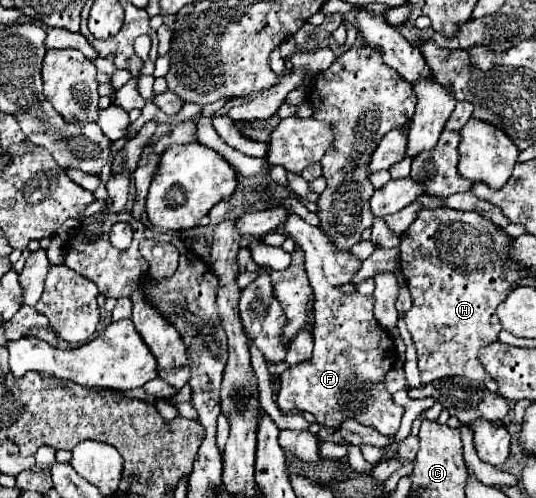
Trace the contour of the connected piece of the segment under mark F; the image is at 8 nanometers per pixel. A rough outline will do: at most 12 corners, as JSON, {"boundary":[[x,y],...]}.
{"boundary":[[289,214],[315,292],[311,362],[281,374],[279,408],[395,436],[393,338],[373,296],[343,294],[361,260]]}

